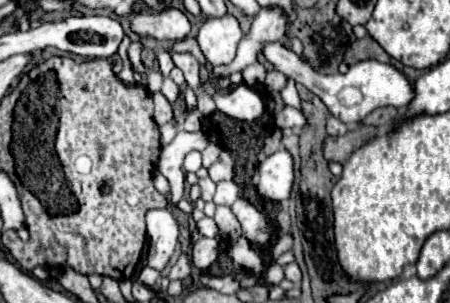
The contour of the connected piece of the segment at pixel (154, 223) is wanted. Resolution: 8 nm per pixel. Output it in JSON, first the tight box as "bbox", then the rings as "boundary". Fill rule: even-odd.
{"bbox":[146,209,178,271],"boundary":[[[152,209],[146,213],[146,233],[148,267],[162,271],[178,245],[178,221],[170,209]]]}

